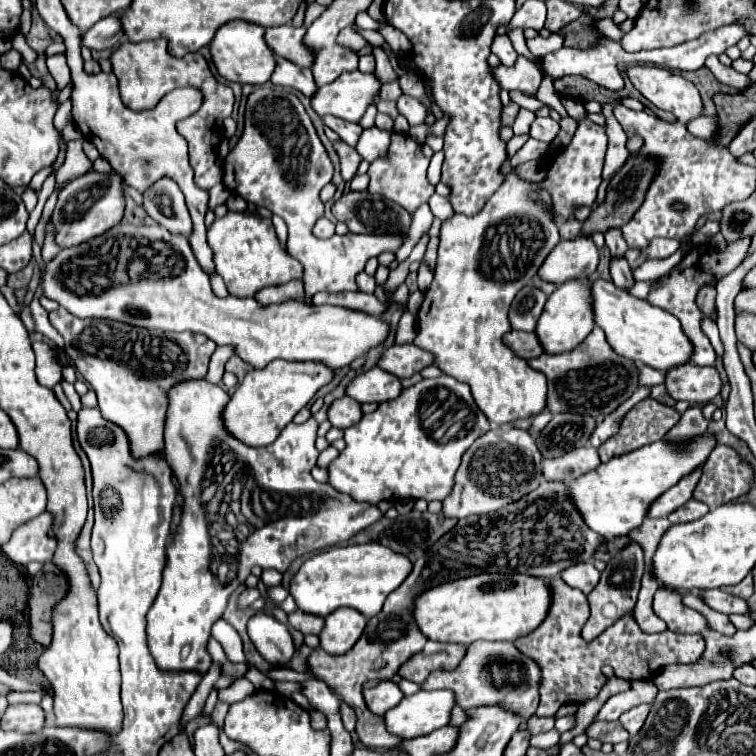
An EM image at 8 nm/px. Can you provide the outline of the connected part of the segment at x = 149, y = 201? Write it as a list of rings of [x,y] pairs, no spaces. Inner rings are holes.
[[[167,176],[157,180],[157,184],[153,184],[153,188],[147,188],[143,192],[143,208],[145,212],[161,226],[165,226],[169,232],[175,232],[175,234],[183,234],[183,236],[189,236],[193,224],[191,224],[191,216],[187,212],[187,206],[185,206],[185,198],[183,198],[183,192],[179,190],[179,186],[169,180]],[[157,194],[169,194],[171,196],[171,208],[161,208],[155,204],[155,196]]]

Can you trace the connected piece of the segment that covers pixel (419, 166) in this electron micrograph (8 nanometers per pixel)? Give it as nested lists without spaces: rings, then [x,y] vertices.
[[[393,132],[387,154],[379,156],[369,166],[369,172],[367,172],[369,178],[371,178],[369,192],[383,194],[385,198],[389,198],[389,200],[397,202],[399,206],[407,208],[409,212],[415,212],[435,192],[435,188],[427,180],[427,166],[429,166],[429,158],[425,158],[425,154],[421,152],[421,144],[411,140],[409,134]]]

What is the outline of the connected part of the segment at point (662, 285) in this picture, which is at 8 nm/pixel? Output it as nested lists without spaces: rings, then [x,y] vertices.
[[[741,238],[741,240],[735,240],[735,242],[727,242],[725,252],[717,252],[717,248],[713,248],[713,244],[709,244],[709,242],[695,244],[693,248],[689,248],[689,252],[683,256],[683,260],[669,274],[665,274],[665,276],[661,276],[657,280],[657,284],[651,288],[651,292],[647,296],[647,300],[653,306],[659,306],[659,308],[663,308],[667,312],[673,312],[673,316],[679,318],[679,322],[683,326],[683,332],[689,334],[689,340],[691,340],[693,348],[695,348],[690,361],[697,365],[713,366],[715,364],[716,353],[710,340],[701,330],[701,320],[703,318],[711,318],[713,322],[717,320],[717,314],[705,316],[699,310],[699,306],[695,302],[697,300],[697,292],[703,286],[717,286],[717,282],[723,276],[733,272],[743,262],[743,258],[747,256],[749,246],[751,246],[751,238]]]

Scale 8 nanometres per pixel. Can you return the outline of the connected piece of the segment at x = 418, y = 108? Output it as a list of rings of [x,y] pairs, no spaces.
[[[401,96],[397,100],[397,108],[399,112],[409,120],[411,126],[417,126],[417,124],[423,124],[425,118],[427,118],[427,106],[423,102],[419,102],[417,98],[411,98],[411,96]]]

